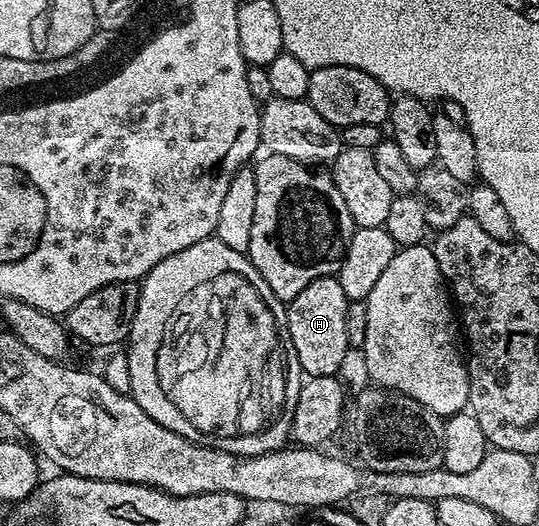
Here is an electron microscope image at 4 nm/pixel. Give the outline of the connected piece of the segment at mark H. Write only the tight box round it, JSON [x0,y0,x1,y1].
[287,275,349,377]

